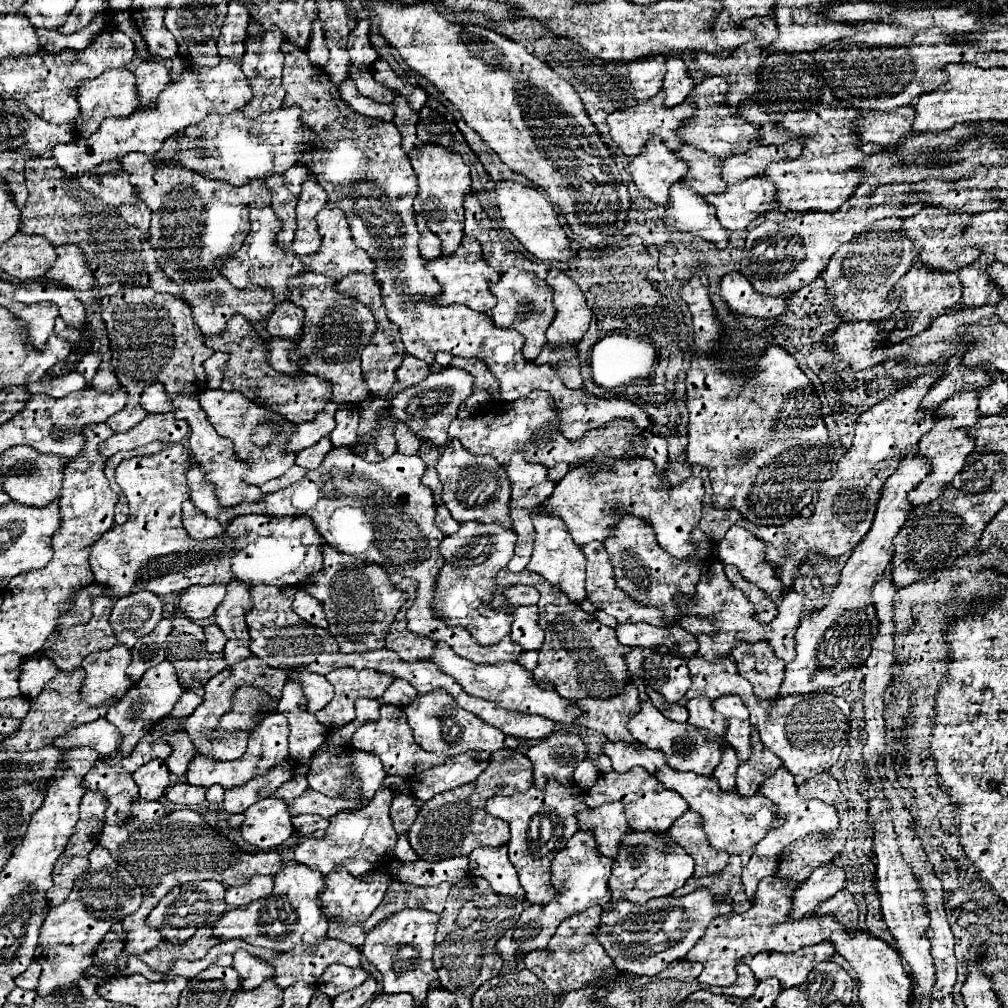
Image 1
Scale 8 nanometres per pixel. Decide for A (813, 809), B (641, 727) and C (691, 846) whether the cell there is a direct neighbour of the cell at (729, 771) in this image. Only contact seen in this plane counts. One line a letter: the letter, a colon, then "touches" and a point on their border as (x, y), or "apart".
A: apart
B: touches (720, 759)
C: apart

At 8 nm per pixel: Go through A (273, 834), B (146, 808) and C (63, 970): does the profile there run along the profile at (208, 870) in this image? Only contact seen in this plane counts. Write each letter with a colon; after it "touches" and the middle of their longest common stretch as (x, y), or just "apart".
A: touches (266, 850)
B: touches (152, 821)
C: touches (130, 874)

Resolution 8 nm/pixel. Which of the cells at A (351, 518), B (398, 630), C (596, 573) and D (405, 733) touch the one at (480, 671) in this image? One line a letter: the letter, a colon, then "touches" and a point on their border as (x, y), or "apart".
A: touches (473, 660)
B: touches (433, 650)
C: apart
D: apart

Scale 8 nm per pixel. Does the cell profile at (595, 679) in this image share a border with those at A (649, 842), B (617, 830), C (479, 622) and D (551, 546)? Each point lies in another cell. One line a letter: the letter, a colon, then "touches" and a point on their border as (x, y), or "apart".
A: apart
B: apart
C: touches (516, 584)
D: touches (553, 585)

